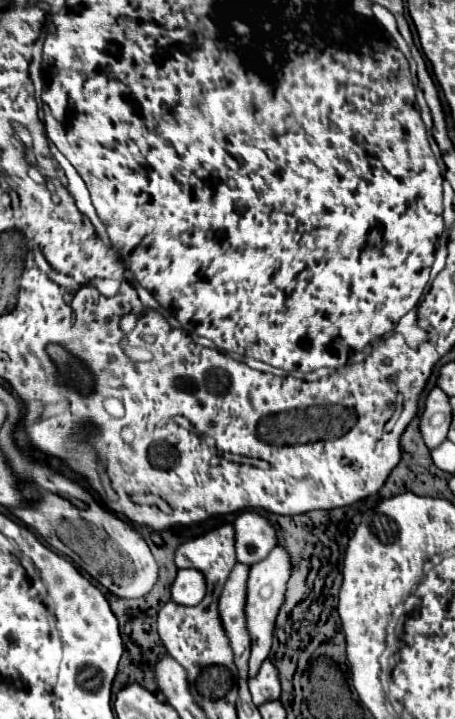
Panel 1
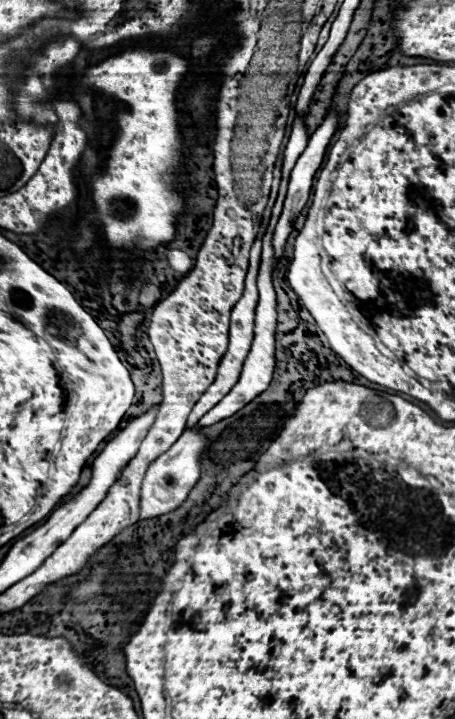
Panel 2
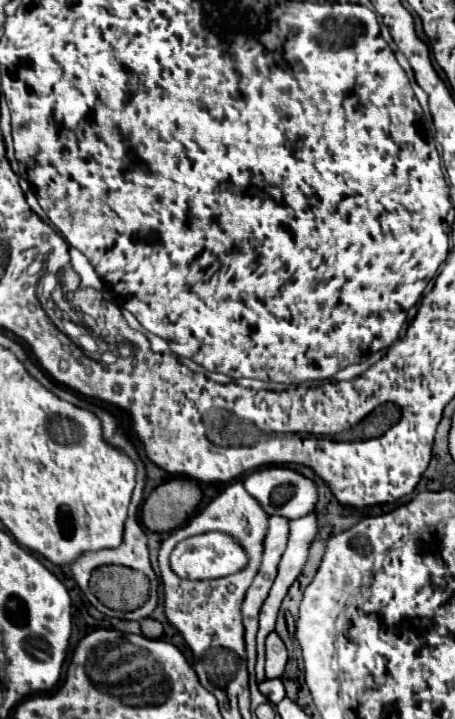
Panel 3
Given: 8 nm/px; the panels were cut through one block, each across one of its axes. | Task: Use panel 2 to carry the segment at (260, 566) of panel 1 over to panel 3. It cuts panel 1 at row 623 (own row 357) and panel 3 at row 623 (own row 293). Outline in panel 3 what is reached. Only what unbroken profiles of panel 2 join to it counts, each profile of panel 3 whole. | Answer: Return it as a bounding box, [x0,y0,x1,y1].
[256,512,318,682]

